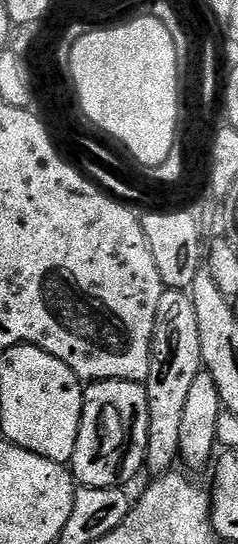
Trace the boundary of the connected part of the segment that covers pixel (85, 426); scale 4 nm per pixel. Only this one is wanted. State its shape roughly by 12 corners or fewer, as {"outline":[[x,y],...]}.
{"outline":[[140,381],[85,389],[71,472],[115,489],[142,472]]}

